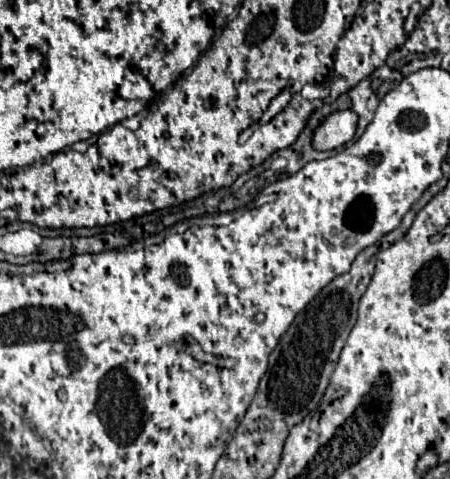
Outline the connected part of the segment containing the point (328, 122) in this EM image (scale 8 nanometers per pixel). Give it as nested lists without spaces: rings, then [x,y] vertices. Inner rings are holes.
[[[337,110],[323,118],[311,136],[311,146],[315,150],[335,150],[353,140],[357,130],[357,114],[353,110]]]

